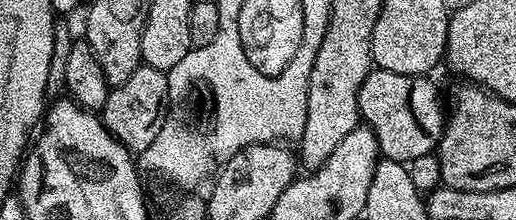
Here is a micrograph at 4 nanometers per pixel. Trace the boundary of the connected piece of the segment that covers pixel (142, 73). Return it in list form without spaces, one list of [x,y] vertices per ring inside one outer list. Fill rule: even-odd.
[[[140,65],[125,84],[108,89],[107,99],[101,111],[103,127],[110,132],[125,149],[141,152],[157,140],[163,130],[164,122],[168,121],[167,105],[172,105],[169,96],[169,80],[166,73],[152,66]]]

